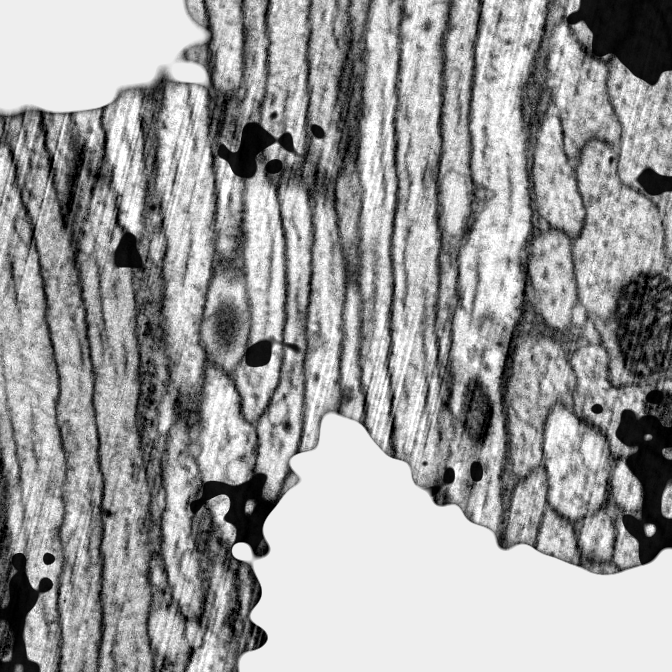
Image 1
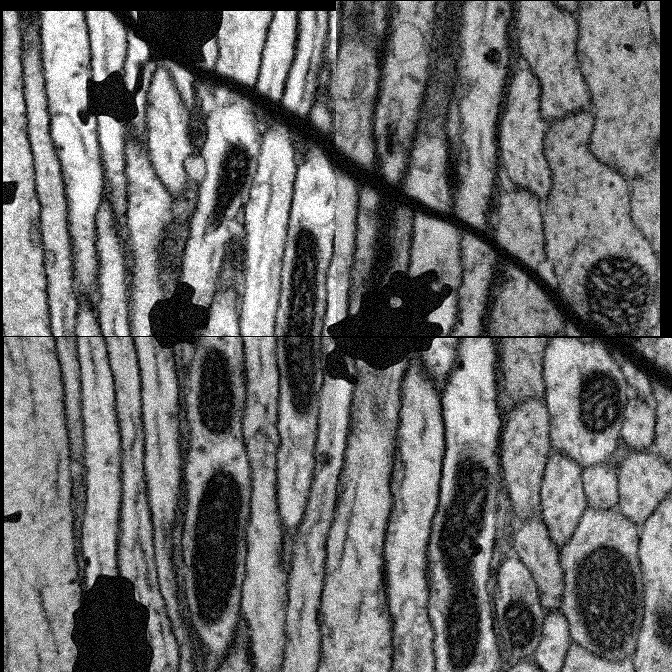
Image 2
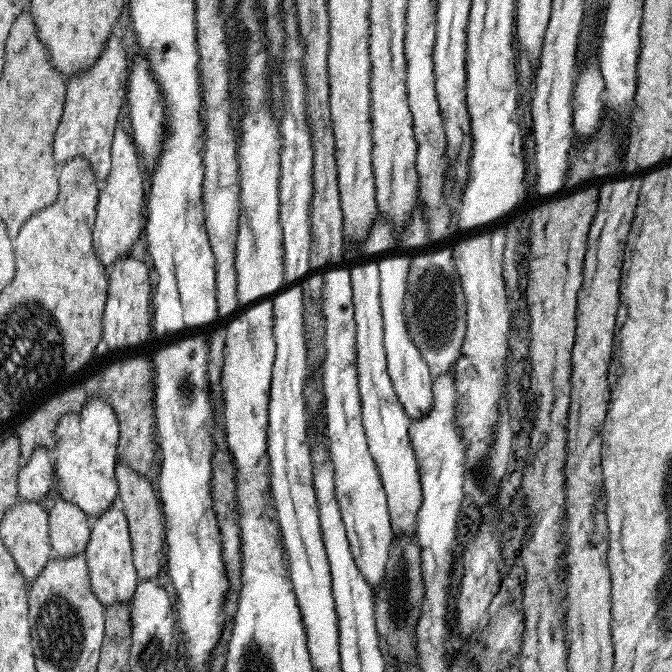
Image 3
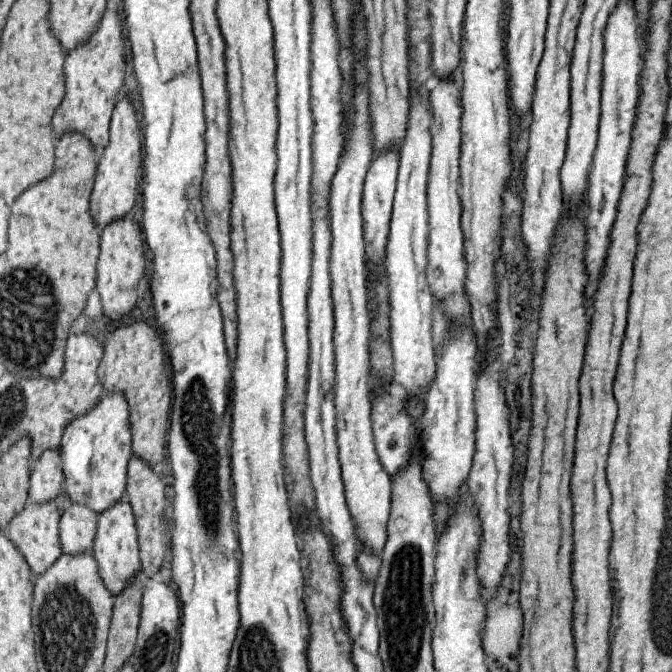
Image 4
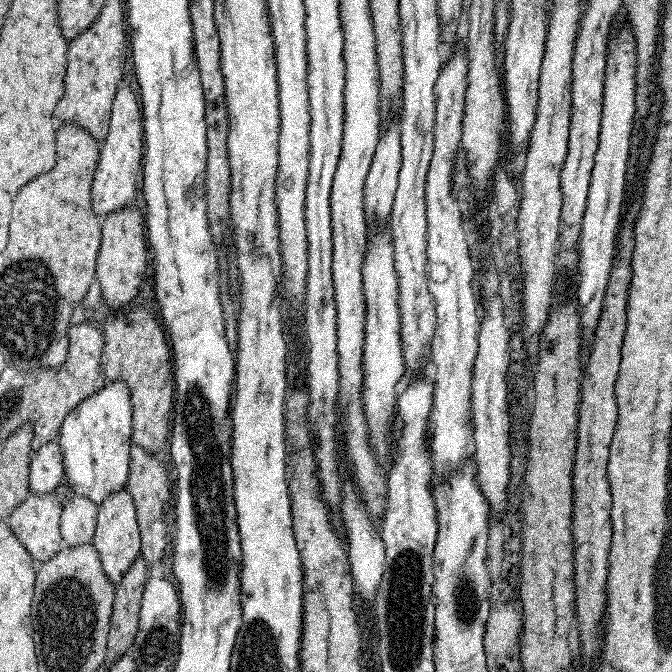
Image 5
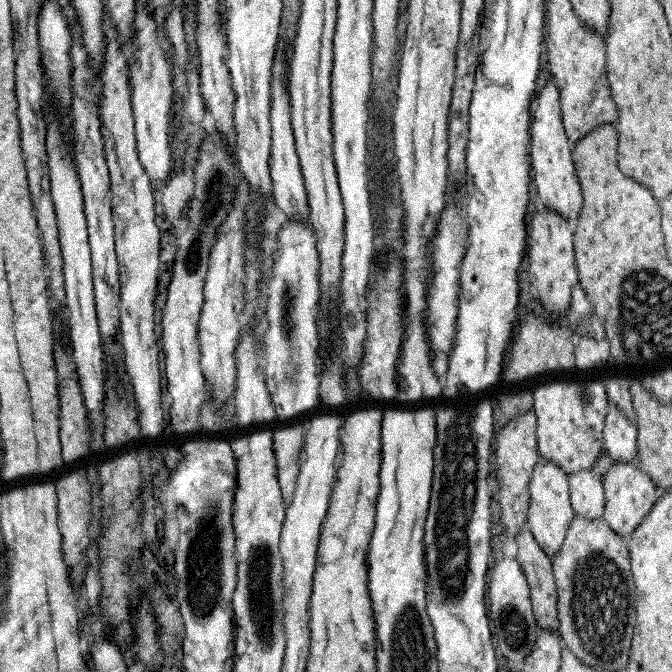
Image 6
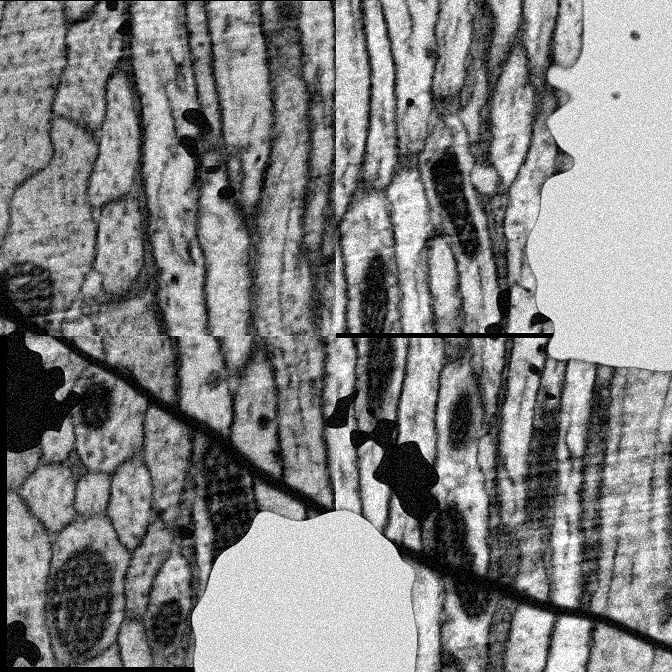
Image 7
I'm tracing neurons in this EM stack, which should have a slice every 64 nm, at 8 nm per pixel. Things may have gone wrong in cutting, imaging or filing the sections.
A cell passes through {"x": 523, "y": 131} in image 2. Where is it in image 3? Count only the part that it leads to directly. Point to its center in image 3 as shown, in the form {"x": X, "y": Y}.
{"x": 120, "y": 205}

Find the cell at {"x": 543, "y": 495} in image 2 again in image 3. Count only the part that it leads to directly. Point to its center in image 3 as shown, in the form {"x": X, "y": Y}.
{"x": 112, "y": 578}

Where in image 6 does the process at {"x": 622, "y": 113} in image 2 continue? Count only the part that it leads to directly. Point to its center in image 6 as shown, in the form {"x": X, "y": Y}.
{"x": 665, "y": 109}

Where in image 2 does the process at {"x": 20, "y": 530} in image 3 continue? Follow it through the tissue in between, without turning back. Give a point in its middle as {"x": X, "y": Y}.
{"x": 644, "y": 480}

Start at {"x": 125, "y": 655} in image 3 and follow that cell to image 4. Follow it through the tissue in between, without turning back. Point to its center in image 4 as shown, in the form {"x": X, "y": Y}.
{"x": 123, "y": 633}

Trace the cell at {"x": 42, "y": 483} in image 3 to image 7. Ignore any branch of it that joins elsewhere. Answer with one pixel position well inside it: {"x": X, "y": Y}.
{"x": 58, "y": 440}

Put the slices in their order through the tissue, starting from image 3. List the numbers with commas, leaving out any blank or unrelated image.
3, 1, 4, 5, 6, 7, 2

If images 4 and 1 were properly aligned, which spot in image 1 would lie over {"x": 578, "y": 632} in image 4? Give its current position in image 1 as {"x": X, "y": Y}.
{"x": 93, "y": 632}

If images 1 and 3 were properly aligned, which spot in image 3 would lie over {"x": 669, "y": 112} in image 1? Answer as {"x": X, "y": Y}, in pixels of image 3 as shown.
{"x": 5, "y": 119}

